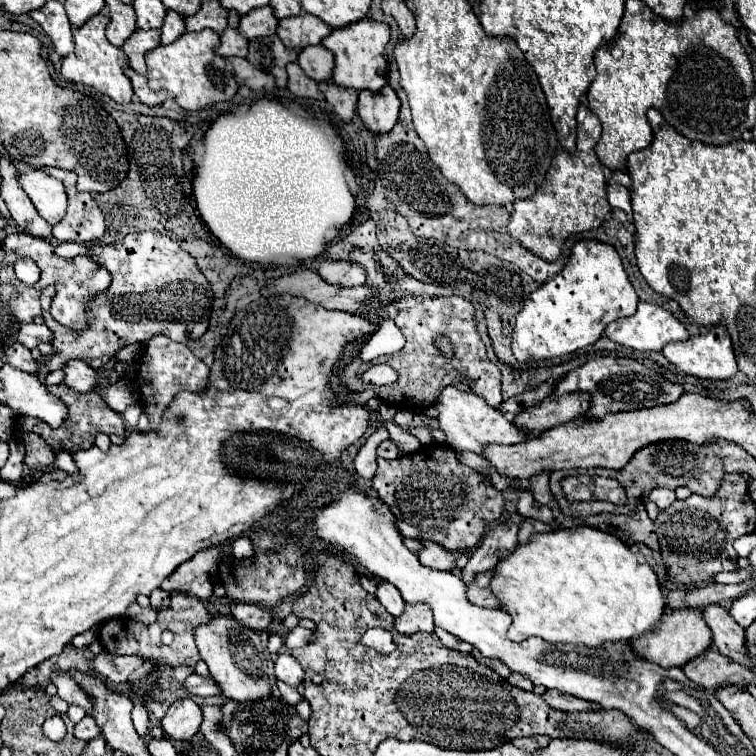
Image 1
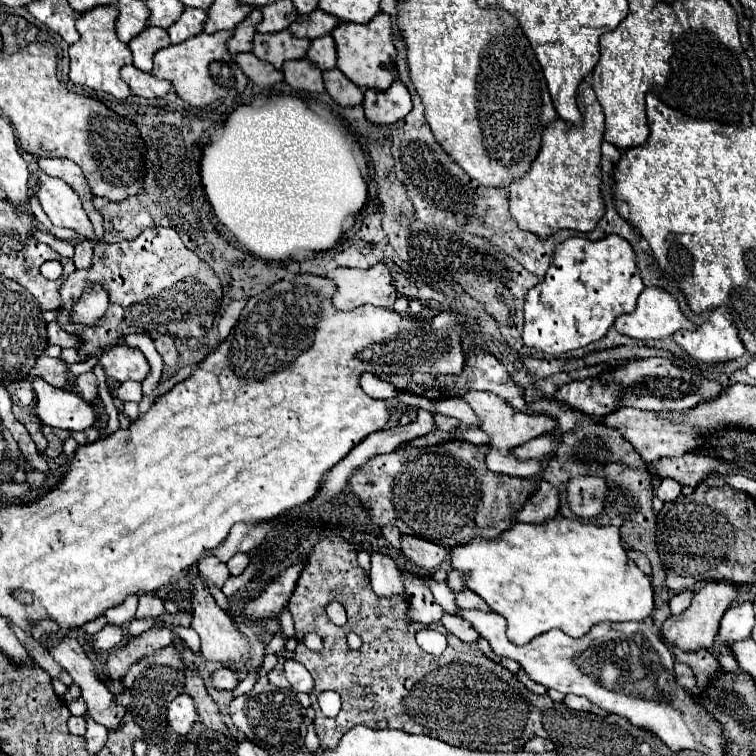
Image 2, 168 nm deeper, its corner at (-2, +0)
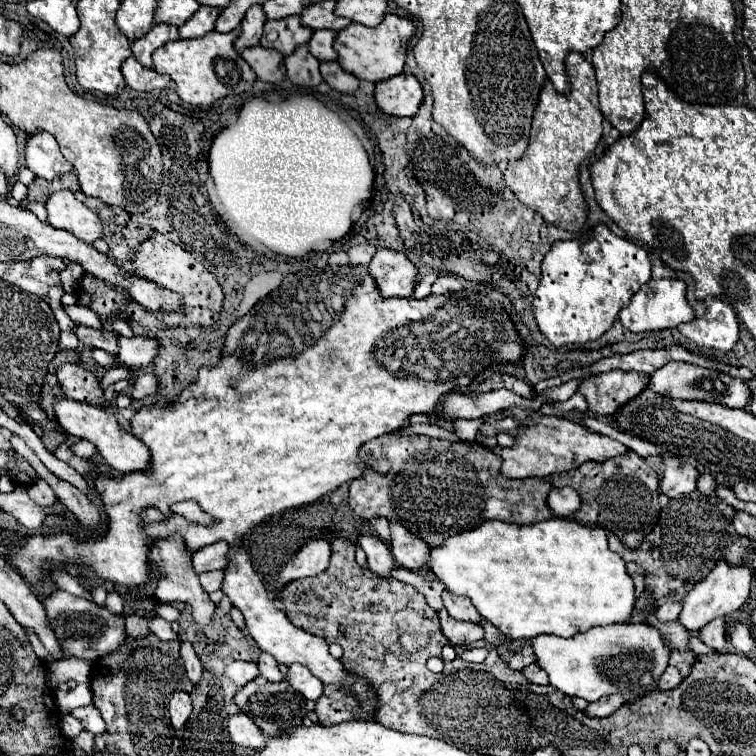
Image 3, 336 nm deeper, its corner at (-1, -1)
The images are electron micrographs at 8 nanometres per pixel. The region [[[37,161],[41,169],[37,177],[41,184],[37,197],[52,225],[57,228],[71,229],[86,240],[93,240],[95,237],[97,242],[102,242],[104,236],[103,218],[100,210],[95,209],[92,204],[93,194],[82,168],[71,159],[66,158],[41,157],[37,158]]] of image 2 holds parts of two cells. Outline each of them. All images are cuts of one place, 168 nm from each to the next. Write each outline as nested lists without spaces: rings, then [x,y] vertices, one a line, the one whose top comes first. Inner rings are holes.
[[[41,157],[37,158],[37,161],[41,172],[46,173],[49,177],[57,177],[57,179],[72,187],[73,192],[76,192],[79,196],[82,208],[90,218],[96,241],[102,242],[104,236],[103,218],[100,210],[95,209],[92,204],[93,194],[86,177],[84,177],[82,168],[71,159],[66,158]]]
[[[40,172],[37,177],[41,186],[37,193],[39,204],[57,228],[71,229],[79,237],[93,240],[95,232],[90,218],[72,187],[57,177]]]

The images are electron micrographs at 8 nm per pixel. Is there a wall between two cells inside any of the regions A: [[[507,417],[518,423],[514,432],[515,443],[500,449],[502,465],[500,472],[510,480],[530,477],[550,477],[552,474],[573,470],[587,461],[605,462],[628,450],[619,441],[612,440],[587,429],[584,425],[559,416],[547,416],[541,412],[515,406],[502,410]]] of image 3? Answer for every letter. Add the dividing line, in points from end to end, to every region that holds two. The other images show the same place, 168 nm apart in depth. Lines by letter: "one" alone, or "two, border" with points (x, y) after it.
A: one

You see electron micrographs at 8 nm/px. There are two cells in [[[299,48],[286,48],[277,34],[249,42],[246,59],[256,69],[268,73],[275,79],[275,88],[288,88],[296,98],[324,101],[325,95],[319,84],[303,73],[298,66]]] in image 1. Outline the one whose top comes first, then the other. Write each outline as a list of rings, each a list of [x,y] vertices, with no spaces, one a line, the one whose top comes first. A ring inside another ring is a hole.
[[[277,34],[249,42],[246,59],[256,69],[268,73],[275,79],[275,88],[287,87],[287,65],[297,62],[299,48],[286,48]]]
[[[298,62],[290,63],[287,69],[287,88],[296,98],[324,101],[325,95],[319,89],[319,84],[303,73]]]

